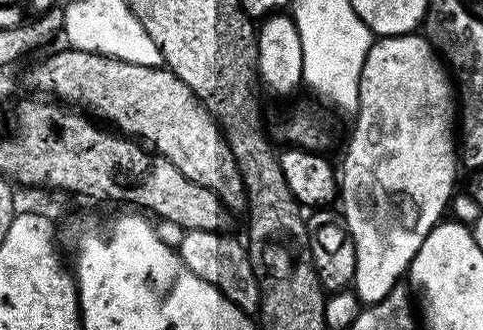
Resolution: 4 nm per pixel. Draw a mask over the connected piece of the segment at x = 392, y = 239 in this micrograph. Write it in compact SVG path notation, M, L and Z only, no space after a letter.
M414 31L401 33L398 37L382 37L374 40L373 46L367 51L367 59L363 63L363 71L359 75L359 95L355 110L357 122L353 125L353 138L350 139L349 146L345 149L345 158L341 161L341 167L339 165L339 204L342 205L340 208L343 210L344 226L348 229L355 246L355 271L351 285L362 306L379 303L392 289L398 288L400 281L397 280L408 274L409 264L415 259L423 239L427 239L429 232L446 216L445 208L449 205L449 196L452 195L453 184L457 181L459 145L455 140L455 85L443 61L443 66L441 66L441 61L437 58L432 43L427 38L420 37L419 34L420 32Z

